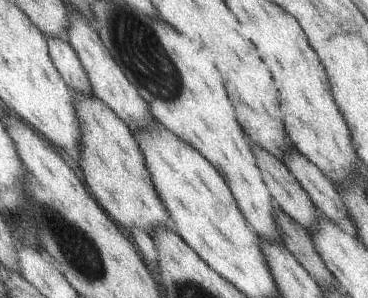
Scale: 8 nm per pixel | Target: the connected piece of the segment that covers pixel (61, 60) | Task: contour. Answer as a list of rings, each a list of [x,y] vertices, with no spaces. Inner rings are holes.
[[[46,36],[46,38],[50,58],[64,82],[74,93],[84,93],[85,96],[92,95],[84,67],[80,64],[78,55],[66,38],[64,36]]]

